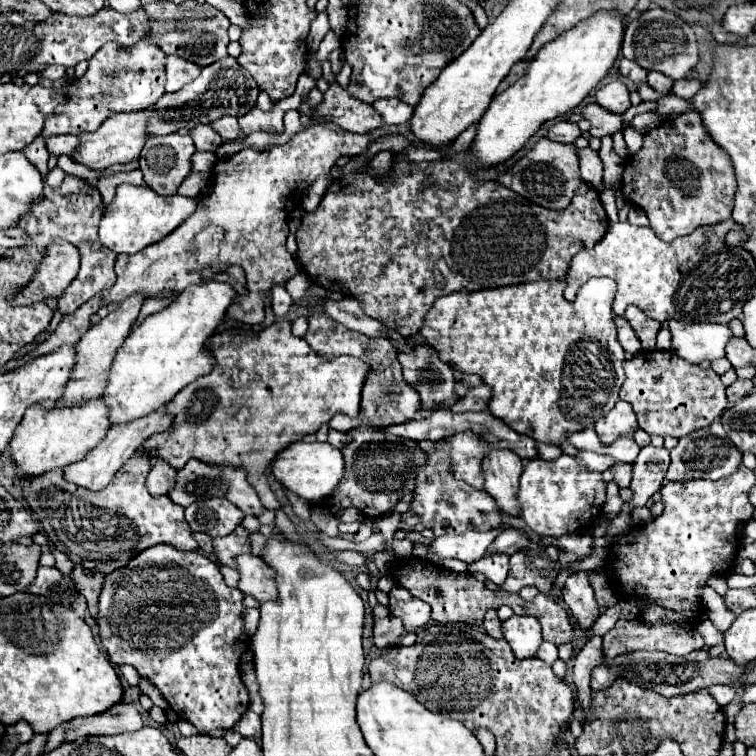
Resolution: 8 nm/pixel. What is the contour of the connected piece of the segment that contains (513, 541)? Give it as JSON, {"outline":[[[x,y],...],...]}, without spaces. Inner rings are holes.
{"outline":[[[505,528],[505,530],[493,540],[493,544],[489,546],[487,554],[499,552],[499,554],[509,554],[509,556],[511,556],[511,554],[527,548],[529,544],[531,544],[531,540],[529,540],[529,536],[527,536],[523,530]]]}

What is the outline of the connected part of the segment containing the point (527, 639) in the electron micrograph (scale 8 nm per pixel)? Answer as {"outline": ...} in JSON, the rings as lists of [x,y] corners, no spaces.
{"outline":[[[513,614],[509,620],[503,622],[503,634],[509,642],[515,658],[533,658],[539,650],[543,638],[541,638],[541,626],[537,618],[533,616],[517,616]]]}

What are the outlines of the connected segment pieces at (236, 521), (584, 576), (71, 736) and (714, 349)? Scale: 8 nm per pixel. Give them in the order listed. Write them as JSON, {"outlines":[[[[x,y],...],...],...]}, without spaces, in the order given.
{"outlines":[[[[211,498],[197,506],[185,508],[185,518],[193,532],[205,532],[213,538],[231,534],[241,522],[243,512],[225,498]]],[[[577,571],[575,576],[567,578],[562,594],[567,608],[573,618],[577,620],[579,628],[585,632],[587,638],[591,638],[593,634],[589,634],[589,630],[595,624],[600,612],[588,573]]],[[[117,704],[113,710],[107,710],[97,716],[85,716],[69,722],[65,730],[63,742],[73,742],[83,736],[109,736],[109,734],[123,734],[135,732],[143,726],[143,718],[131,704]]],[[[669,320],[669,330],[671,330],[671,350],[691,364],[723,358],[725,346],[731,338],[731,330],[727,324]]]]}

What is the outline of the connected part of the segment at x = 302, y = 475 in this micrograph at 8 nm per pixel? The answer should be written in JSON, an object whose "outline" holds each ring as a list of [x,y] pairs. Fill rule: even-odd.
{"outline":[[[299,440],[277,454],[277,458],[273,460],[273,474],[287,490],[311,504],[317,504],[325,500],[343,478],[343,456],[341,450],[331,446],[329,442],[321,444],[317,440]]]}

